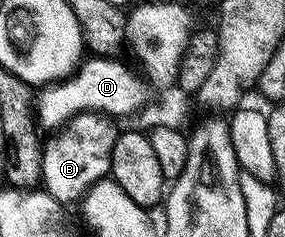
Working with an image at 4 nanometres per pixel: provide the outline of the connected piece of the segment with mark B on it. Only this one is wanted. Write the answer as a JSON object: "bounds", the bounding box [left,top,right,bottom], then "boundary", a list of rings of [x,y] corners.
{"bounds":[41,112,117,205],"boundary":[[[81,112],[73,119],[62,125],[61,131],[53,140],[45,144],[43,148],[43,174],[41,177],[42,187],[53,199],[60,204],[70,205],[70,200],[78,201],[86,196],[87,191],[99,180],[104,179],[111,171],[111,151],[115,145],[117,135],[116,121],[106,114],[97,112]]]}

